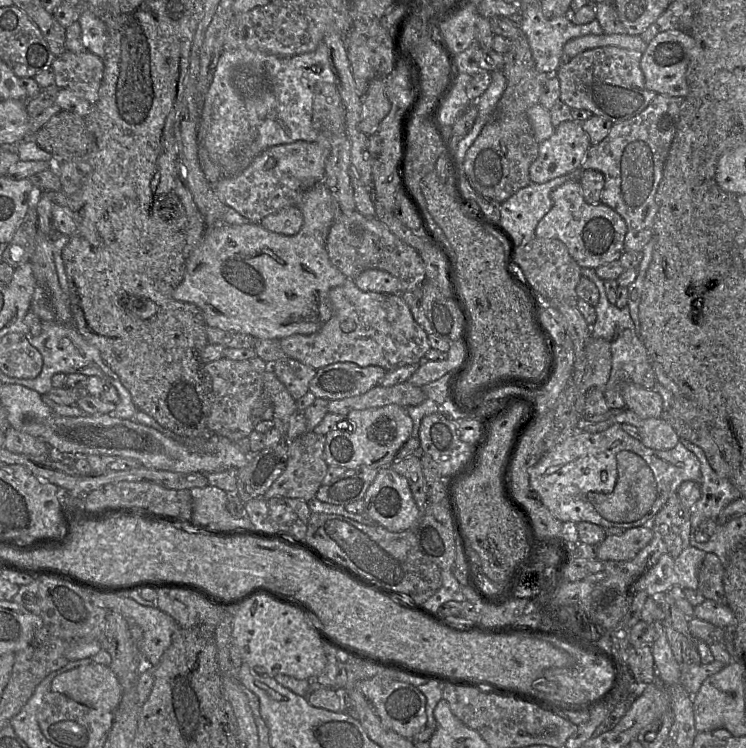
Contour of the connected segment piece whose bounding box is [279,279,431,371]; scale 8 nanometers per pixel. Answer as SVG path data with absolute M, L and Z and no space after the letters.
M354 280L330 290L333 315L320 330L310 335L296 334L279 340L287 357L314 368L352 362L360 367L379 366L392 371L424 361L431 346L425 330L414 320L401 294L361 291Z

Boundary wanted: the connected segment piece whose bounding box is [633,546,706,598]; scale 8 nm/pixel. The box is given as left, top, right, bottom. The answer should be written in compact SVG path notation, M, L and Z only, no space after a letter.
M688 547L681 554L673 558L669 554L664 554L658 562L641 575L633 585L633 595L636 592L644 591L649 597L656 595L659 598L668 592L671 588L678 586L681 589L697 590L698 587L698 572L705 558L706 553L696 547Z

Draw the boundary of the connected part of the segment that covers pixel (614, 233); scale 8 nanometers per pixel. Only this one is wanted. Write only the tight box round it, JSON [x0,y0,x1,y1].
[534,182,627,269]

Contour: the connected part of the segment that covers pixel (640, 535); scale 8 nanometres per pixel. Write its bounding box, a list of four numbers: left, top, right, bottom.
[596,525,653,561]

